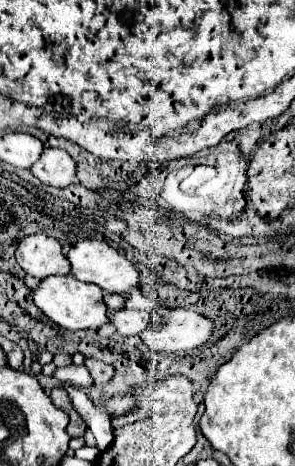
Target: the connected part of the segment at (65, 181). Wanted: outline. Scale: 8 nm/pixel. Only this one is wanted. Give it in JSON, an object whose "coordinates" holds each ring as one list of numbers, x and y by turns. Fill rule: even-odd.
{"coordinates":[[45,148,43,156,29,168,43,184,67,188,75,182,75,160,61,148]]}

